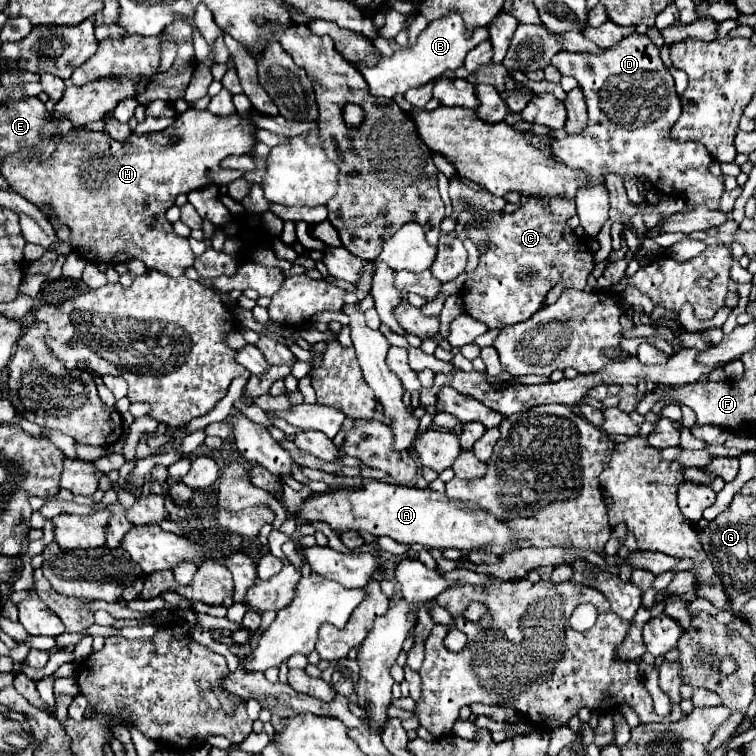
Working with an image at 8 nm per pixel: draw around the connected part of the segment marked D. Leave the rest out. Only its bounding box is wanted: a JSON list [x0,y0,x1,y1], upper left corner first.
[552,33,724,237]

